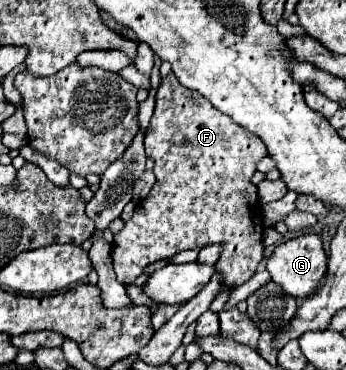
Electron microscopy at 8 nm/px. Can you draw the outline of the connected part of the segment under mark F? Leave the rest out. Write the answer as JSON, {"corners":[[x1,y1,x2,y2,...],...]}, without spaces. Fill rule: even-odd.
{"corners":[[170,73,166,79,162,79,156,91,156,109,146,131,144,147,146,155,154,159,156,183,150,195,136,203,132,219,126,221,124,227,114,235,112,259,118,281,124,285,134,283,146,265,168,259,180,251,224,243,224,251,216,263,216,269,222,271,224,283,232,289,246,283,264,257,262,209,258,209,258,193,250,183,250,177,256,171,256,163,268,155,266,145,254,133,242,129,228,115,214,109,208,99,180,85,174,73]]}

